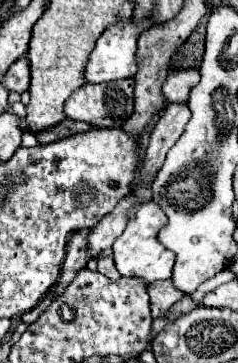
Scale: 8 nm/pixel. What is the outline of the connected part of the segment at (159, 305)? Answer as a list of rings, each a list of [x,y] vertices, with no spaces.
[[[169,279],[147,285],[147,293],[151,299],[151,315],[153,317],[161,317],[163,313],[167,313],[171,309],[171,305],[175,305],[183,297],[183,293],[179,289],[175,289],[175,285]]]

